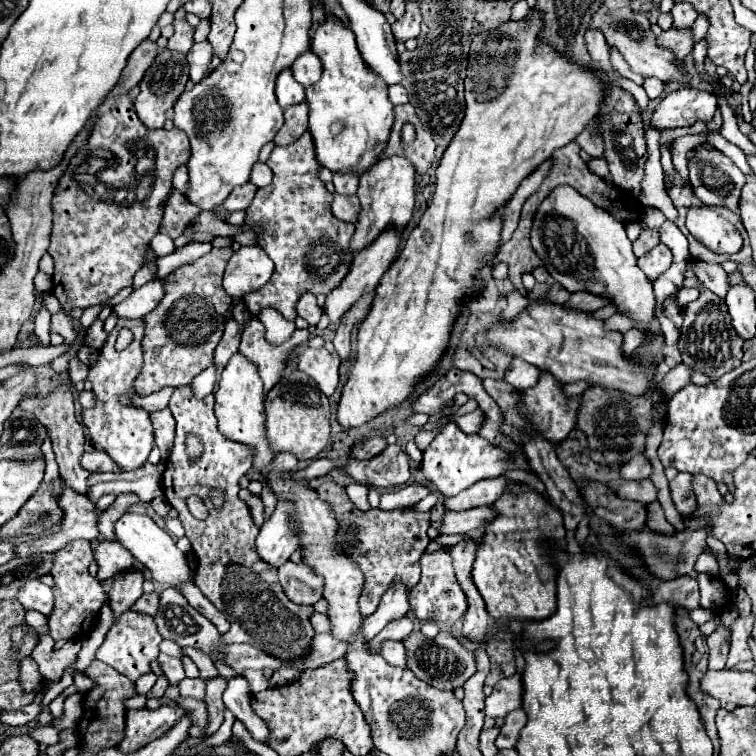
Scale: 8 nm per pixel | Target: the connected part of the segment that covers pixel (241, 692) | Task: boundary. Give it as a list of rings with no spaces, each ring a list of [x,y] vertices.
[[[240,675],[232,677],[232,679],[226,679],[228,687],[224,689],[224,705],[234,713],[236,719],[240,719],[248,731],[252,733],[252,737],[256,741],[262,741],[264,743],[264,737],[268,737],[268,729],[264,727],[264,723],[260,721],[260,717],[254,715],[252,707],[250,707],[250,687],[248,687],[248,681]]]

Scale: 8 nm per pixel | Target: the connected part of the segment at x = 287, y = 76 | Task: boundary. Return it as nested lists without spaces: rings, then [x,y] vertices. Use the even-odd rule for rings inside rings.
[[[284,69],[284,73],[278,75],[276,81],[276,97],[282,109],[290,107],[290,105],[298,105],[304,101],[304,87],[300,83],[296,83],[296,79],[292,77],[292,69]]]

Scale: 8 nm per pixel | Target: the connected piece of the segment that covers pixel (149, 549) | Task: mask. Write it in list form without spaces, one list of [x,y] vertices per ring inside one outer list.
[[[126,513],[116,521],[114,529],[116,529],[116,539],[136,557],[138,563],[142,563],[142,567],[146,567],[150,571],[154,581],[166,583],[180,591],[180,587],[192,579],[186,555],[176,547],[174,539],[166,531],[162,531],[150,517]]]

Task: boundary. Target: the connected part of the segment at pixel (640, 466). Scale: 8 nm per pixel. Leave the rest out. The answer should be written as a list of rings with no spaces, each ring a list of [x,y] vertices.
[[[634,455],[622,469],[620,469],[620,477],[622,479],[648,479],[652,473],[652,465],[648,463],[648,459],[644,455]]]

